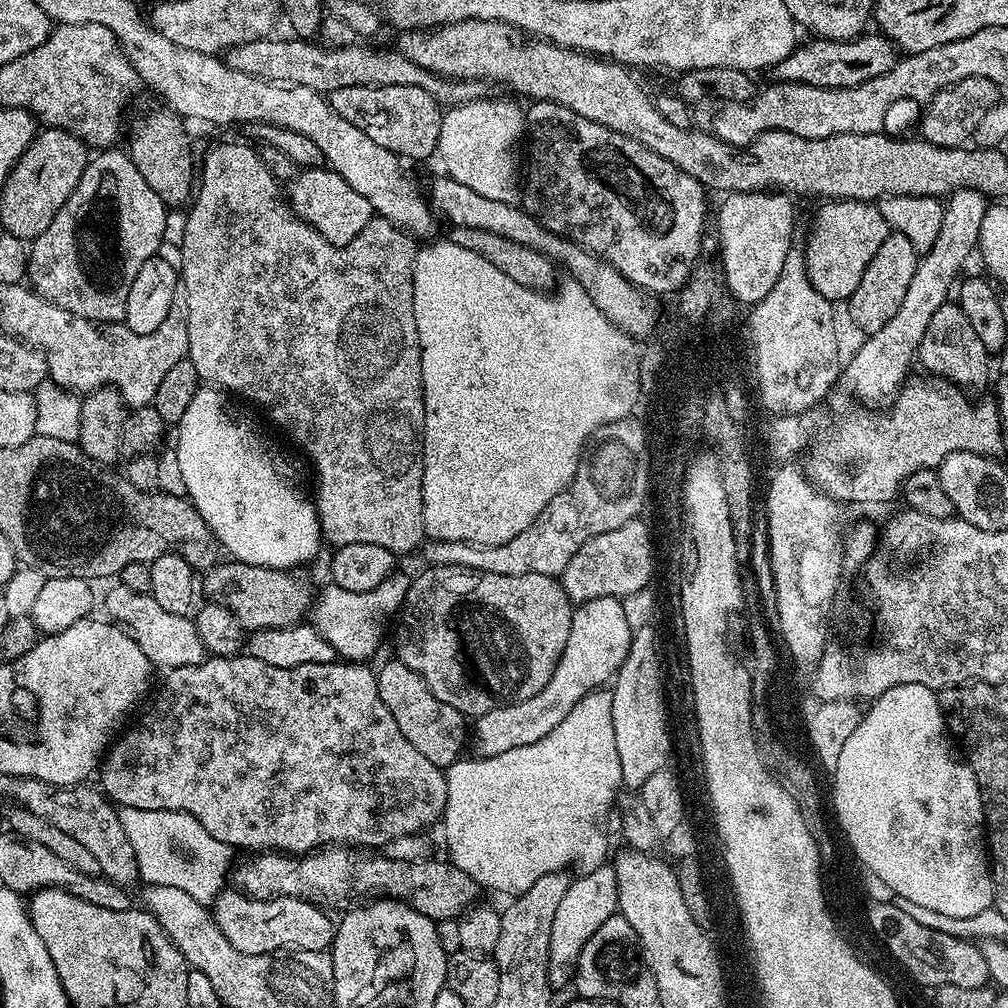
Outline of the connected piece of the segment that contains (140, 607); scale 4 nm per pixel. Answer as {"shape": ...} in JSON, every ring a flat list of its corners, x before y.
{"shape":[[123,586,115,587,109,590,105,600,103,597,102,608,104,604,105,610,109,612,107,615,123,628,130,638,134,638,134,642,138,642,142,654,146,654,153,669,171,670,194,666,206,659,206,649,196,629,195,619,162,610,162,606,158,606,158,602,154,602,154,598,147,592,135,592]]}

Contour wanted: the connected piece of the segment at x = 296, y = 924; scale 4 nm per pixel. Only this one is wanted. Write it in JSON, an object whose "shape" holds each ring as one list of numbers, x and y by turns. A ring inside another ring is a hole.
{"shape":[[239,890,228,891,221,891,211,901,210,911,218,930,222,930,230,944,242,950,242,954,327,953,331,949,332,939,336,937,336,924,323,907,289,896,258,900]]}

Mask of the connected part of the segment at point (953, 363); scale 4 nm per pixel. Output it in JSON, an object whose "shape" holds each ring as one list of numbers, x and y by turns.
{"shape":[[947,302,933,314,917,352,918,362,935,377,945,379,959,387,978,386,990,378,988,360,990,354,979,341,978,334,971,329,966,314,962,313,959,303]]}

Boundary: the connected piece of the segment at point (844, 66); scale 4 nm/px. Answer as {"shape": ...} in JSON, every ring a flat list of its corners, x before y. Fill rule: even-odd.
{"shape":[[861,34,854,40,809,39,809,44,801,43,796,51,790,53,782,62,770,69,770,76,778,84,805,84,819,88,853,88,878,74,886,74,896,65,898,49,883,34,868,36]]}

